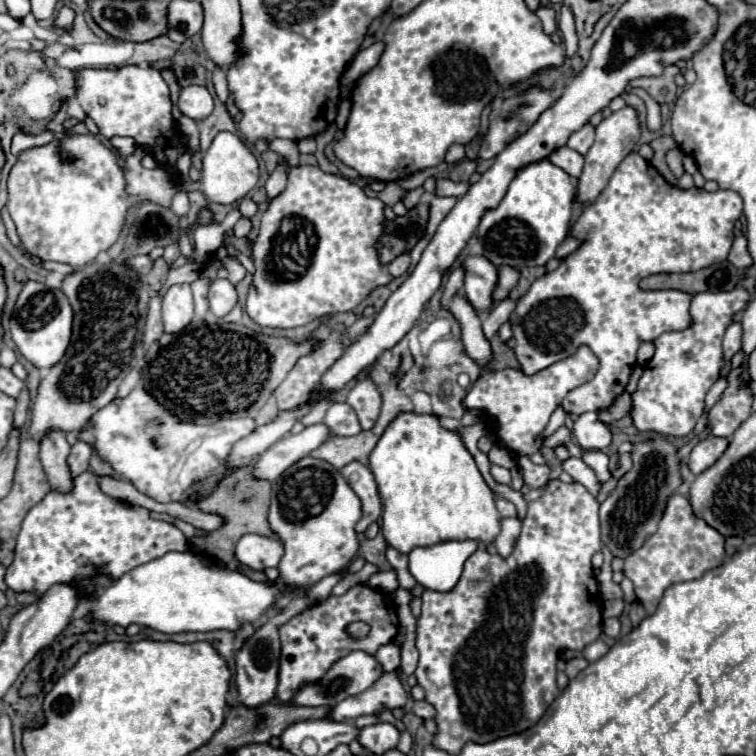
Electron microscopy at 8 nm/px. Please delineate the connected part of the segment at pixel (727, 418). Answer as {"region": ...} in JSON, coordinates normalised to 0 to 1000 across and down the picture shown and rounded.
{"region":[[[978,483],[964,491],[962,512],[951,530],[935,544],[935,565],[940,575],[967,581],[972,567],[993,549],[996,520],[991,507],[983,507],[978,496],[985,491],[985,483]]]}

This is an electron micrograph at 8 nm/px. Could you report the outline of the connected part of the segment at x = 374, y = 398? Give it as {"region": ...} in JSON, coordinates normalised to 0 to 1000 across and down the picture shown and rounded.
{"region":[[[488,499],[478,501],[462,517],[459,533],[470,541],[480,567],[491,567],[496,562],[496,557],[501,552],[501,544],[504,544],[504,536],[507,536],[504,533],[504,520],[501,520],[499,509],[493,507],[493,501],[488,501]]]}

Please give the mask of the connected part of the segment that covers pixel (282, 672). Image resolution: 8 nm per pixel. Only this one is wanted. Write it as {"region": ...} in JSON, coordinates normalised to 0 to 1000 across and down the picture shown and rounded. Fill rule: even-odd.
{"region":[[[470,774],[454,787],[438,787],[435,792],[403,806],[401,811],[390,813],[382,824],[377,824],[369,835],[372,845],[372,877],[369,877],[369,906],[366,906],[366,925],[377,933],[388,930],[390,917],[401,906],[419,903],[440,877],[446,877],[451,869],[456,869],[464,861],[483,861],[488,866],[496,866],[499,858],[509,851],[517,851],[525,840],[528,819],[522,808],[522,798],[515,792],[515,787],[501,784],[485,774]],[[464,821],[485,821],[491,827],[491,837],[470,848],[456,837],[456,829]]]}

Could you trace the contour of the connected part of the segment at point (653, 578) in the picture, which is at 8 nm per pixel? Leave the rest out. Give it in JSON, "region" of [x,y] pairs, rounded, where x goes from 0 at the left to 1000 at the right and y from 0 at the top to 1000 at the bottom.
{"region":[[[890,655],[885,660],[885,671],[869,700],[869,713],[861,713],[843,729],[843,734],[832,734],[827,739],[824,758],[837,769],[843,792],[851,798],[856,811],[861,813],[877,787],[877,782],[898,769],[925,766],[933,755],[951,750],[959,737],[959,710],[938,697],[930,687],[917,681],[911,663],[903,655]]]}

